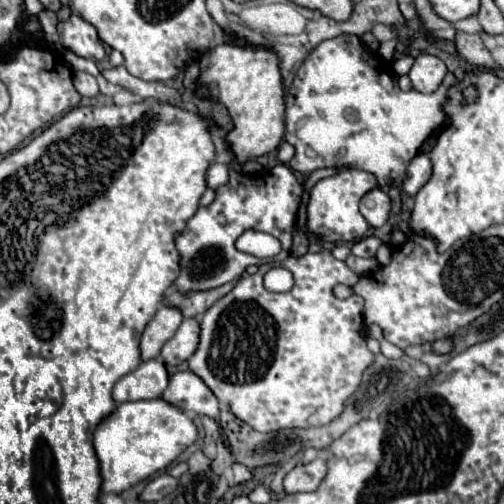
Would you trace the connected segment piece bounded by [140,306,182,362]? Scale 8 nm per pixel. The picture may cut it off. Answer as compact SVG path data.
M160 306L160 310L148 322L148 326L144 328L142 338L140 338L140 358L142 358L142 362L158 358L160 348L164 346L164 342L168 338L174 336L180 322L182 322L182 314L178 310Z

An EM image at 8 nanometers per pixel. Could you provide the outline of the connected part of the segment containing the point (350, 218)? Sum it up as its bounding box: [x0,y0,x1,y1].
[308,168,378,242]

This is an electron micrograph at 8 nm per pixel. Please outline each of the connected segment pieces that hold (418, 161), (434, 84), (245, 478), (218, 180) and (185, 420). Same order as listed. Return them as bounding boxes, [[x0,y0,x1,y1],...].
[[402,154,432,196],[408,54,446,92],[232,464,252,484],[206,164,228,188],[94,398,198,494]]

